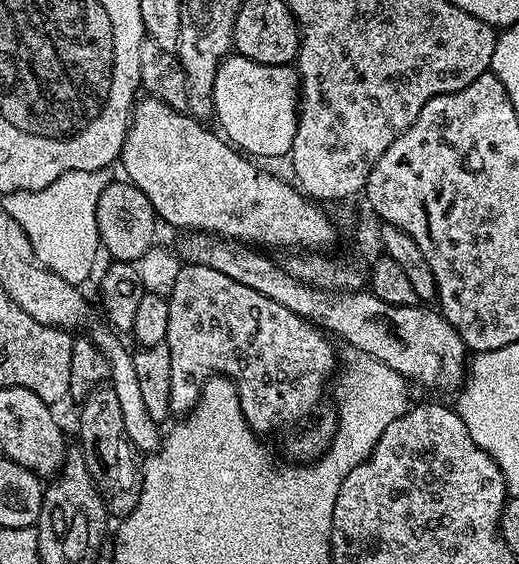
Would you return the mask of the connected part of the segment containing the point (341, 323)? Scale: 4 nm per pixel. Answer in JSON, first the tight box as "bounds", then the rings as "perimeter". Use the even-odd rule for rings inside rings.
{"bounds":[177,232,469,393],"perimeter":[[[191,232],[184,236],[187,237],[185,237],[184,240],[177,245],[177,251],[186,263],[204,264],[213,270],[221,270],[221,274],[229,274],[229,278],[233,278],[233,282],[241,282],[241,286],[249,286],[249,290],[257,290],[257,294],[265,294],[265,298],[273,298],[273,302],[281,302],[281,306],[285,306],[285,310],[289,310],[293,314],[302,316],[305,320],[310,320],[312,324],[322,328],[324,332],[334,334],[336,337],[338,337],[337,335],[341,336],[343,339],[348,340],[346,343],[350,345],[350,347],[355,348],[359,352],[368,352],[369,355],[373,358],[377,358],[385,366],[389,366],[393,370],[397,370],[397,374],[401,374],[409,382],[415,383],[416,380],[417,383],[424,384],[427,388],[440,388],[443,392],[453,391],[452,393],[454,393],[456,390],[462,389],[465,383],[465,377],[469,371],[469,349],[467,349],[465,342],[459,337],[459,332],[457,330],[453,330],[453,326],[446,318],[443,317],[443,313],[436,310],[434,307],[414,304],[413,306],[397,306],[394,308],[391,304],[381,302],[381,298],[377,298],[370,290],[343,290],[340,292],[335,290],[326,290],[327,292],[322,292],[319,288],[310,288],[309,285],[302,284],[301,281],[294,280],[291,276],[286,276],[286,274],[283,273],[269,257],[262,256],[262,254],[267,254],[256,250],[254,247],[241,244],[237,240],[228,240],[221,236],[213,236],[210,232]]]}

